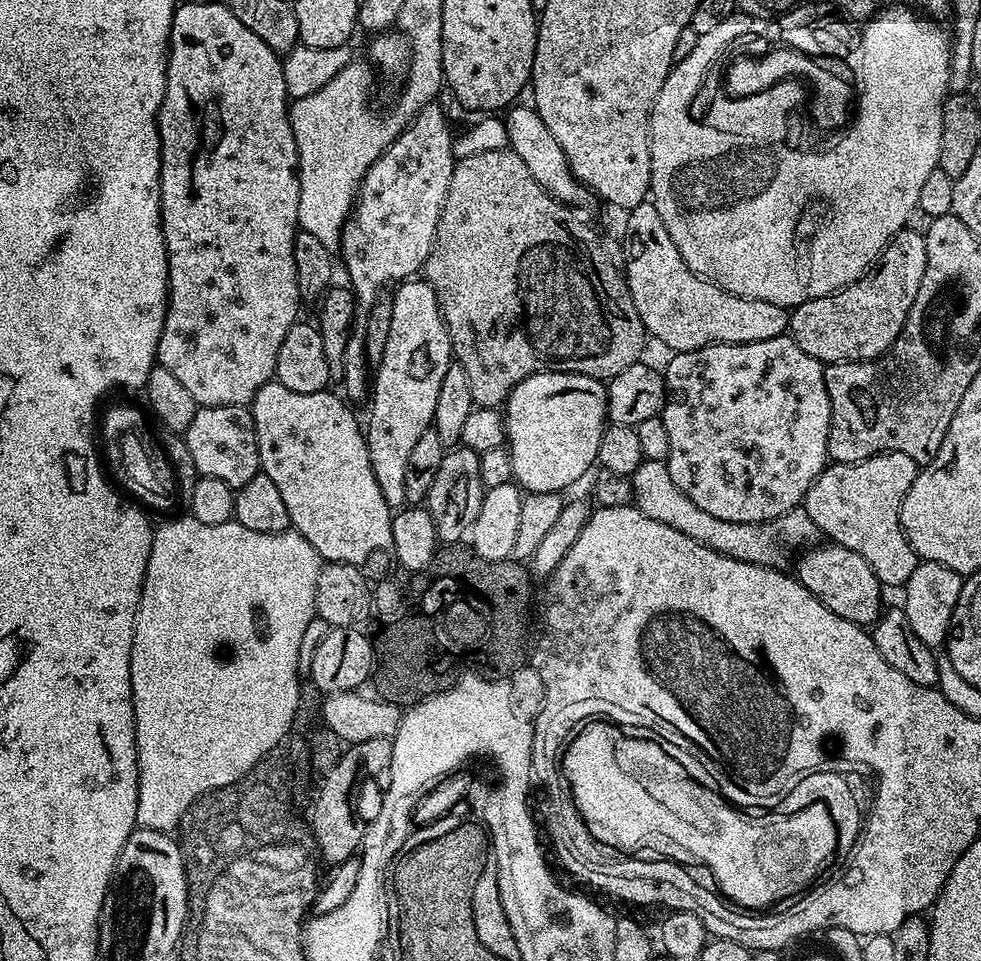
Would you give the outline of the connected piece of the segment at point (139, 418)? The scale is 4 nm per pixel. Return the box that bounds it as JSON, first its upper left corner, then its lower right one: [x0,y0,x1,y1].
[98,404,178,509]

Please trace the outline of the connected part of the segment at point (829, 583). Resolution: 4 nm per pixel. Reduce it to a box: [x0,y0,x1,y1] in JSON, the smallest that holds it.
[794,543,882,626]

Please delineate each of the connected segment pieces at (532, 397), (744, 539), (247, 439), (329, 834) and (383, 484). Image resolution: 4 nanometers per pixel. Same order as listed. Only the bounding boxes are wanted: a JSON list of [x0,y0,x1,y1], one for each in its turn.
[[503,372,608,493],[630,459,818,566],[182,404,260,490],[310,738,392,866],[366,278,454,510]]

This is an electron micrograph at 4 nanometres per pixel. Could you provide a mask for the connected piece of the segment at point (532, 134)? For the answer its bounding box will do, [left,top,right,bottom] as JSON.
[503,107,590,206]

